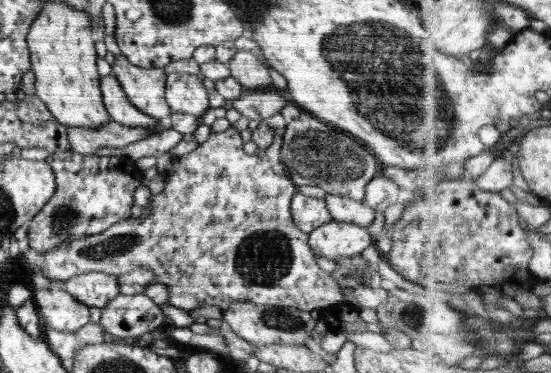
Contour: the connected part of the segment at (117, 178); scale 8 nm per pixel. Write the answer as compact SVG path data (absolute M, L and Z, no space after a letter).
M69 149L65 152L48 155L47 165L55 174L56 188L51 199L41 208L41 211L33 217L28 228L29 247L43 254L59 247L68 239L83 239L88 235L103 233L115 223L131 218L131 209L135 203L135 190L142 184L142 172L137 171L135 164L123 161L119 156L95 157L74 152Z

